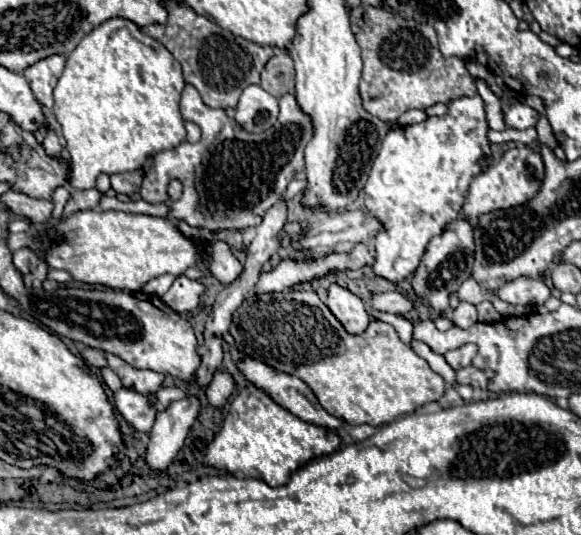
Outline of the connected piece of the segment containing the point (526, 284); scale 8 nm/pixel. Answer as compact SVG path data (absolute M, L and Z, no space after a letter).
M518 278L516 282L504 284L496 294L510 304L536 306L536 304L544 304L550 298L550 288L542 280Z

